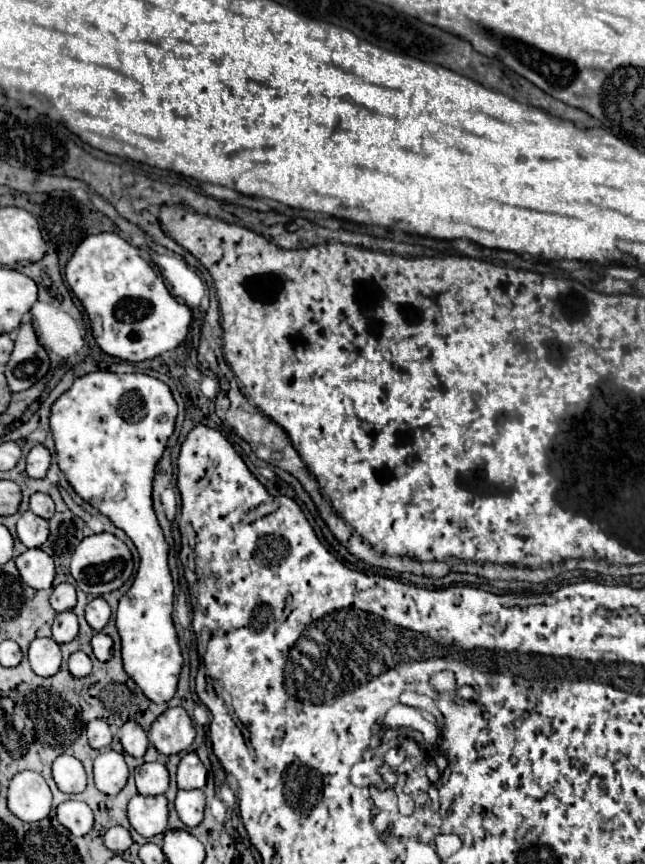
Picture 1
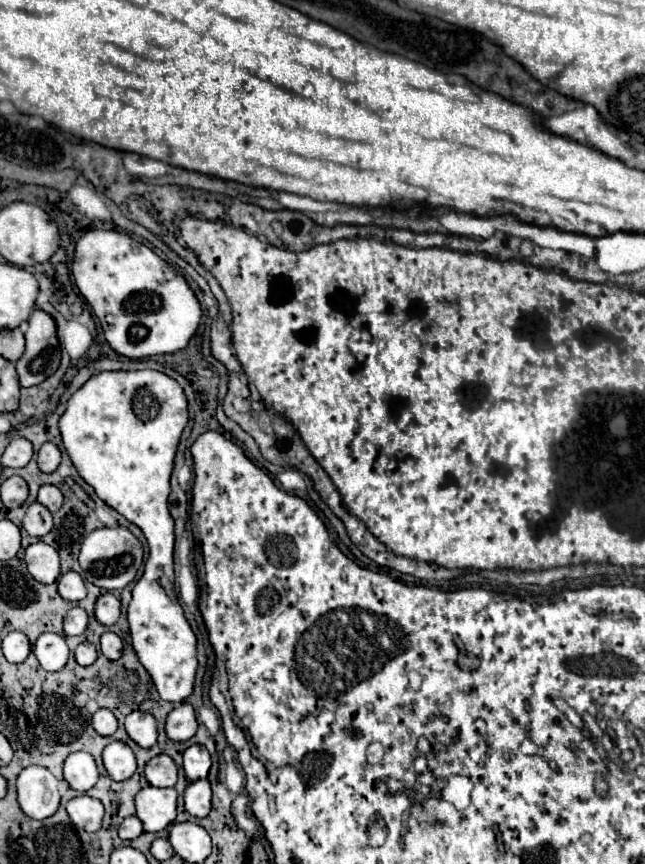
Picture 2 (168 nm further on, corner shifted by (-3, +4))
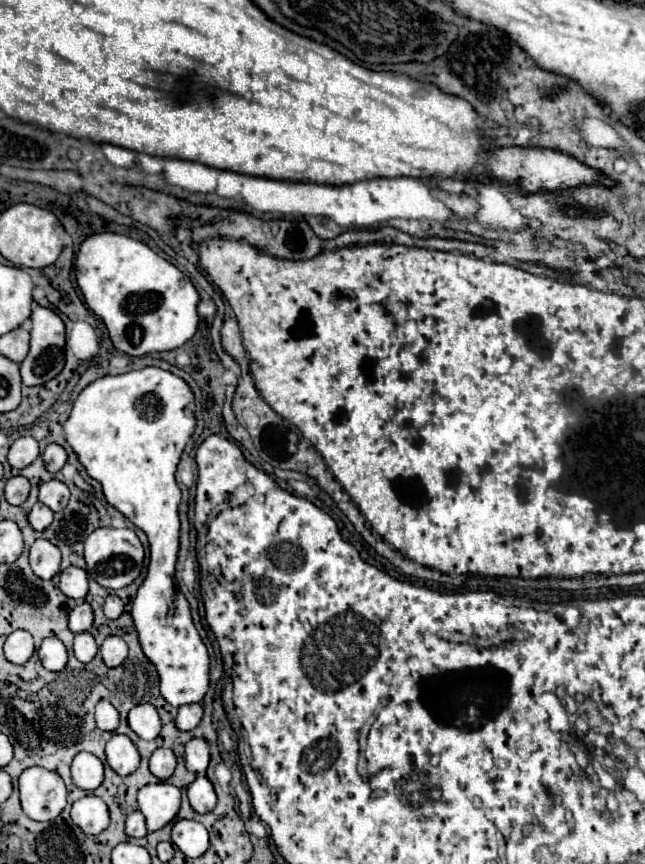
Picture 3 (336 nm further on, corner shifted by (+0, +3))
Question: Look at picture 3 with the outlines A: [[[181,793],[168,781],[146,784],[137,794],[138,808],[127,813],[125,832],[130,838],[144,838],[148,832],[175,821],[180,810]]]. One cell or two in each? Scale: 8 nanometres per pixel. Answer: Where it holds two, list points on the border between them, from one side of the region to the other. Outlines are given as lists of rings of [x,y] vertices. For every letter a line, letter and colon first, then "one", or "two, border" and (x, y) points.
A: two, border (137, 808), (145, 817), (145, 826), (148, 831)

